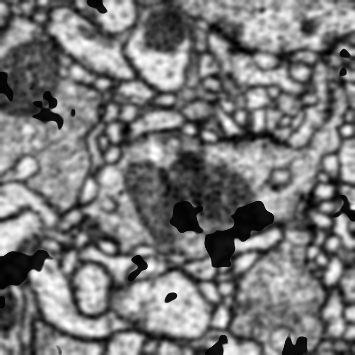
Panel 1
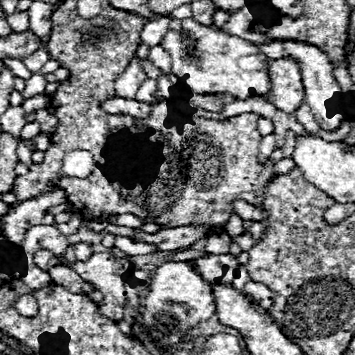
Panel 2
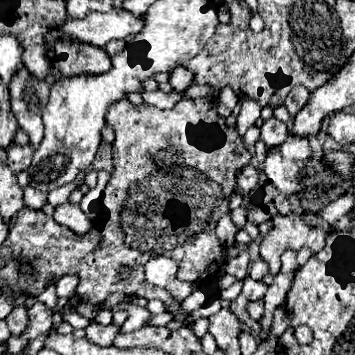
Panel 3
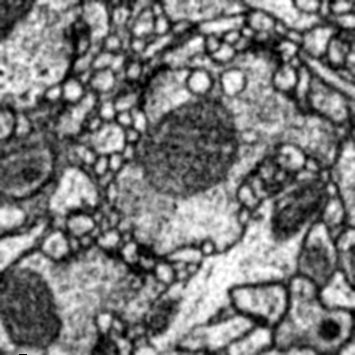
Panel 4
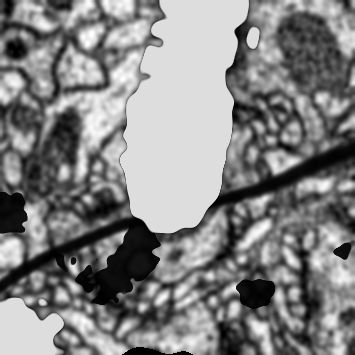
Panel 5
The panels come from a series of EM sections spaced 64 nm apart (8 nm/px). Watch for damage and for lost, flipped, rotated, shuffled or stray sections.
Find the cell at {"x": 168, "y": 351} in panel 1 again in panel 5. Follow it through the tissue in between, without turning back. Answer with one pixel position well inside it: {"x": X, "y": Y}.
{"x": 12, "y": 163}

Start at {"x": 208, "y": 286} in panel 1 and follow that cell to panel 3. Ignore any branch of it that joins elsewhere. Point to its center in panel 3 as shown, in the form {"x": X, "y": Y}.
{"x": 60, "y": 195}

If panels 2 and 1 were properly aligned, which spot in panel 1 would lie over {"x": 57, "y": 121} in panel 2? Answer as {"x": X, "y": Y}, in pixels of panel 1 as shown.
{"x": 305, "y": 214}

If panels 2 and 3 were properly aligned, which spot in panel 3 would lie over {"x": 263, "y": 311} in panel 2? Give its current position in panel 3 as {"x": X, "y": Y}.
{"x": 311, "y": 92}

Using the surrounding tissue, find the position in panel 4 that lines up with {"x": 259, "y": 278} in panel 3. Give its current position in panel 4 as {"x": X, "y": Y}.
{"x": 106, "y": 72}

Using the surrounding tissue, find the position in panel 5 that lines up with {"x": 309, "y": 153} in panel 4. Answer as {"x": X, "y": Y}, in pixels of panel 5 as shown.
{"x": 69, "y": 223}

